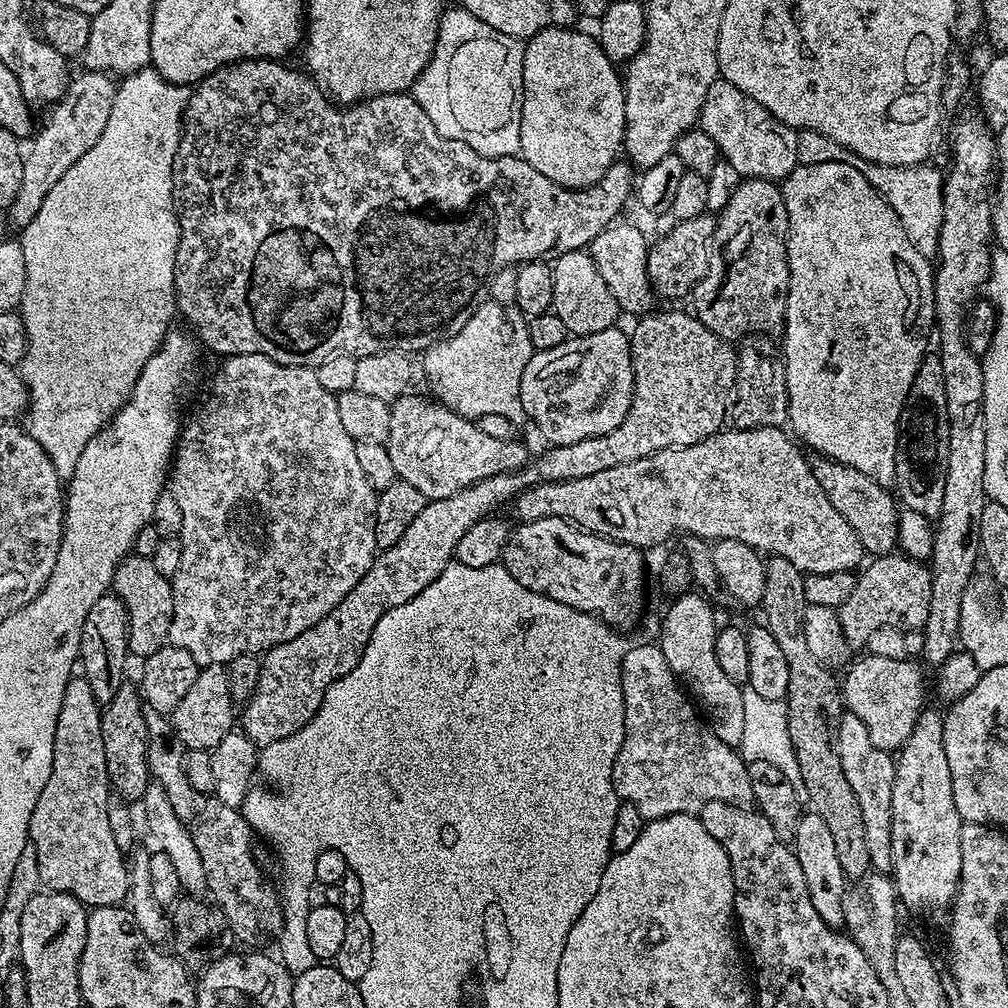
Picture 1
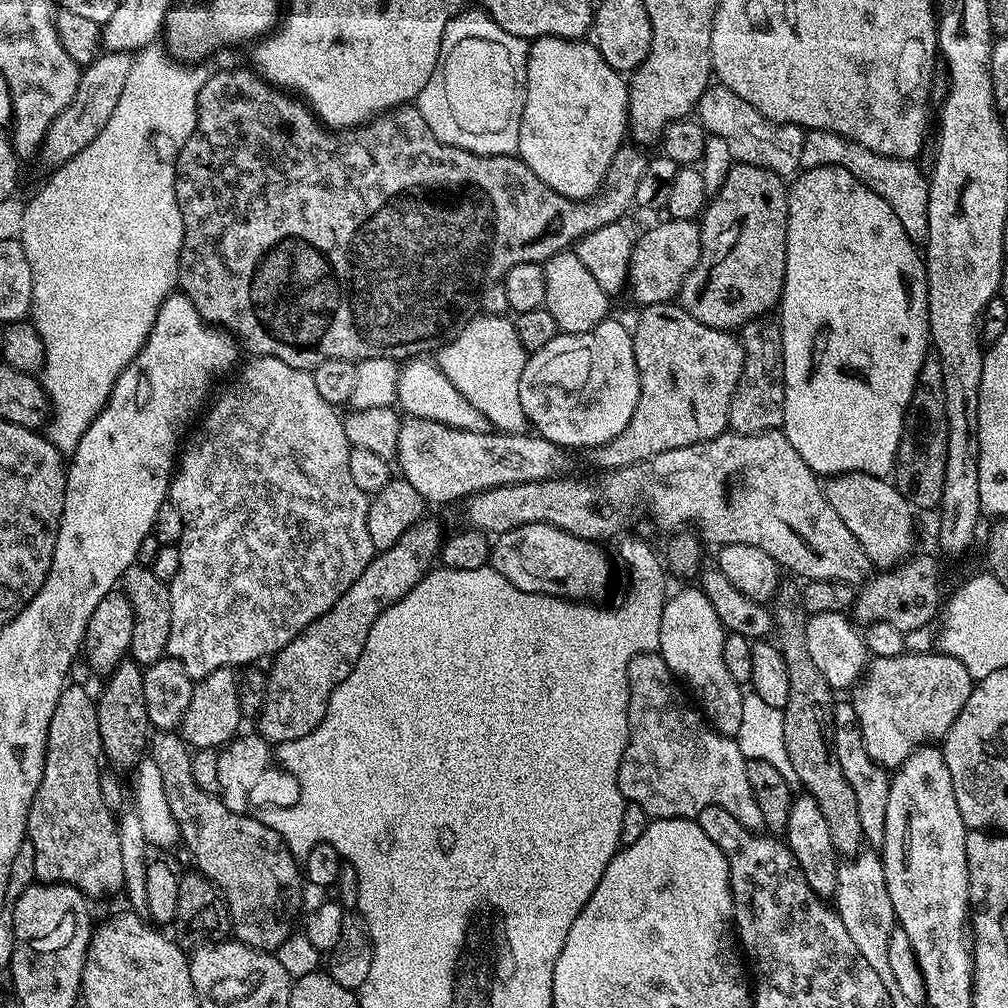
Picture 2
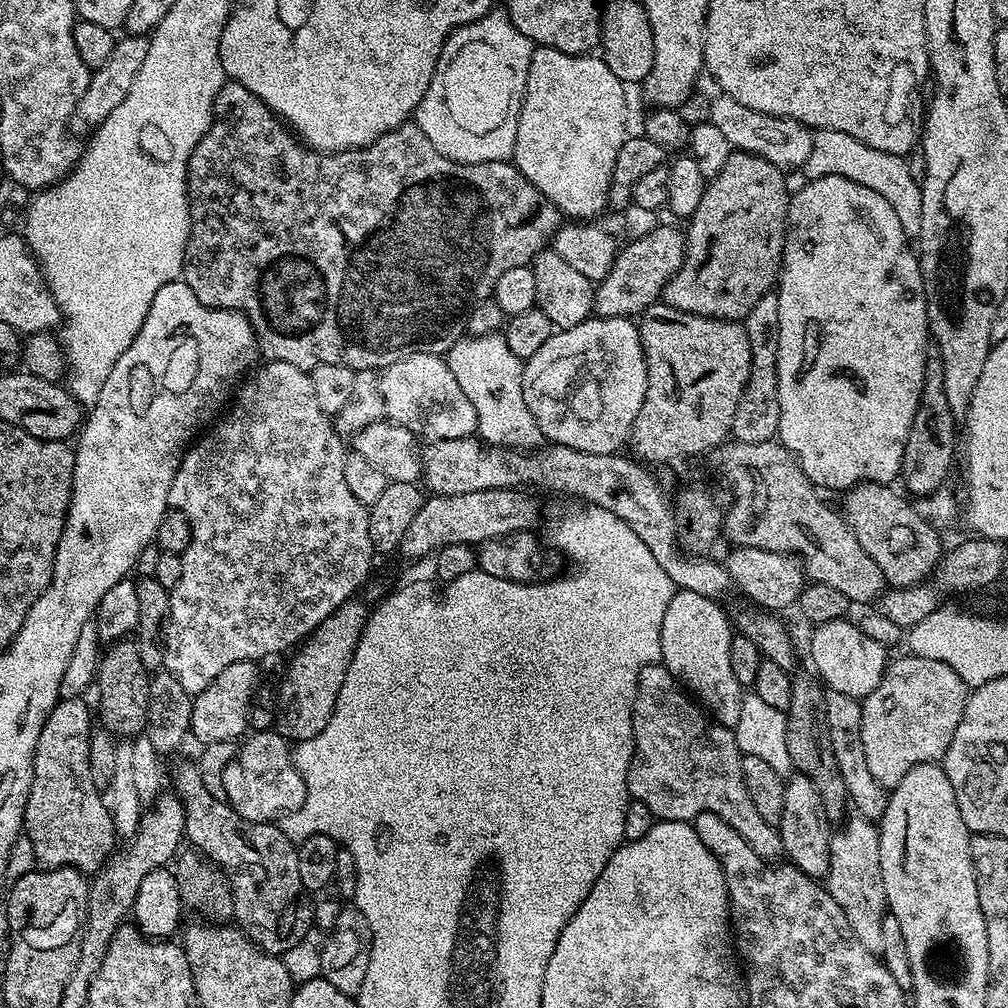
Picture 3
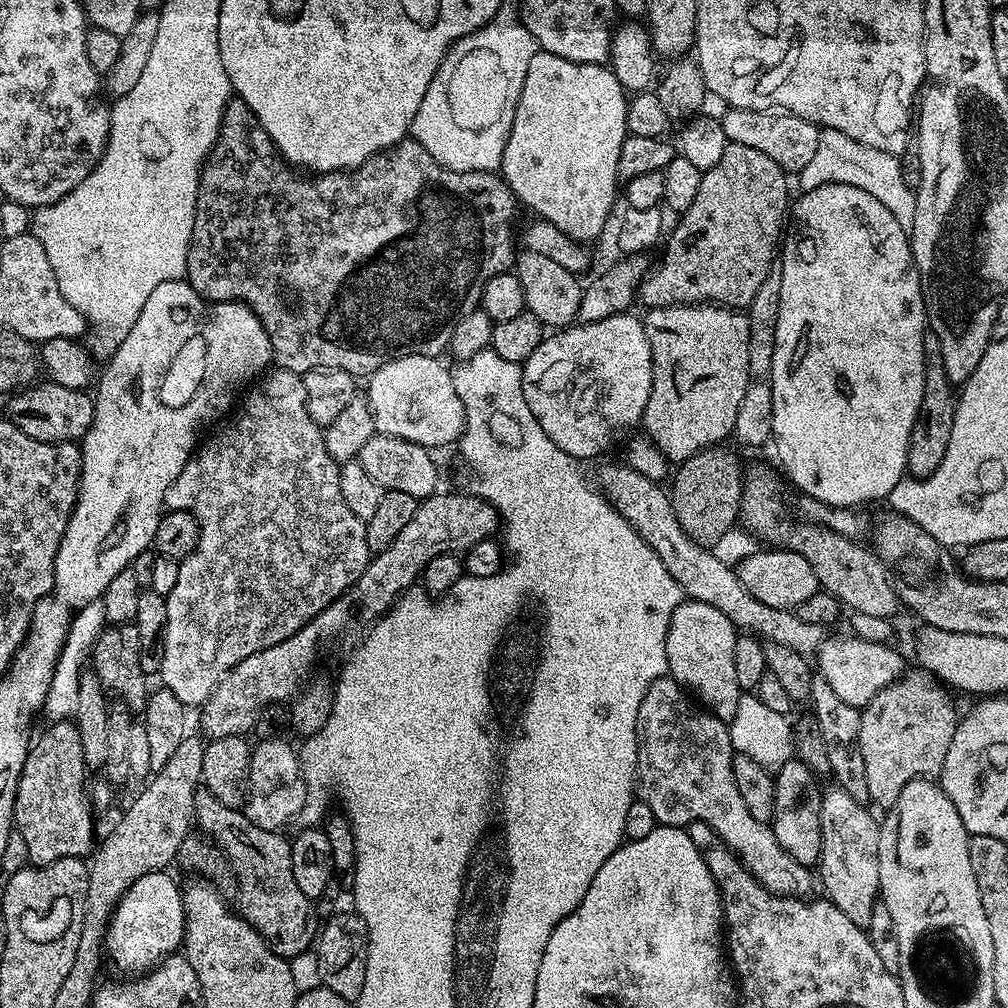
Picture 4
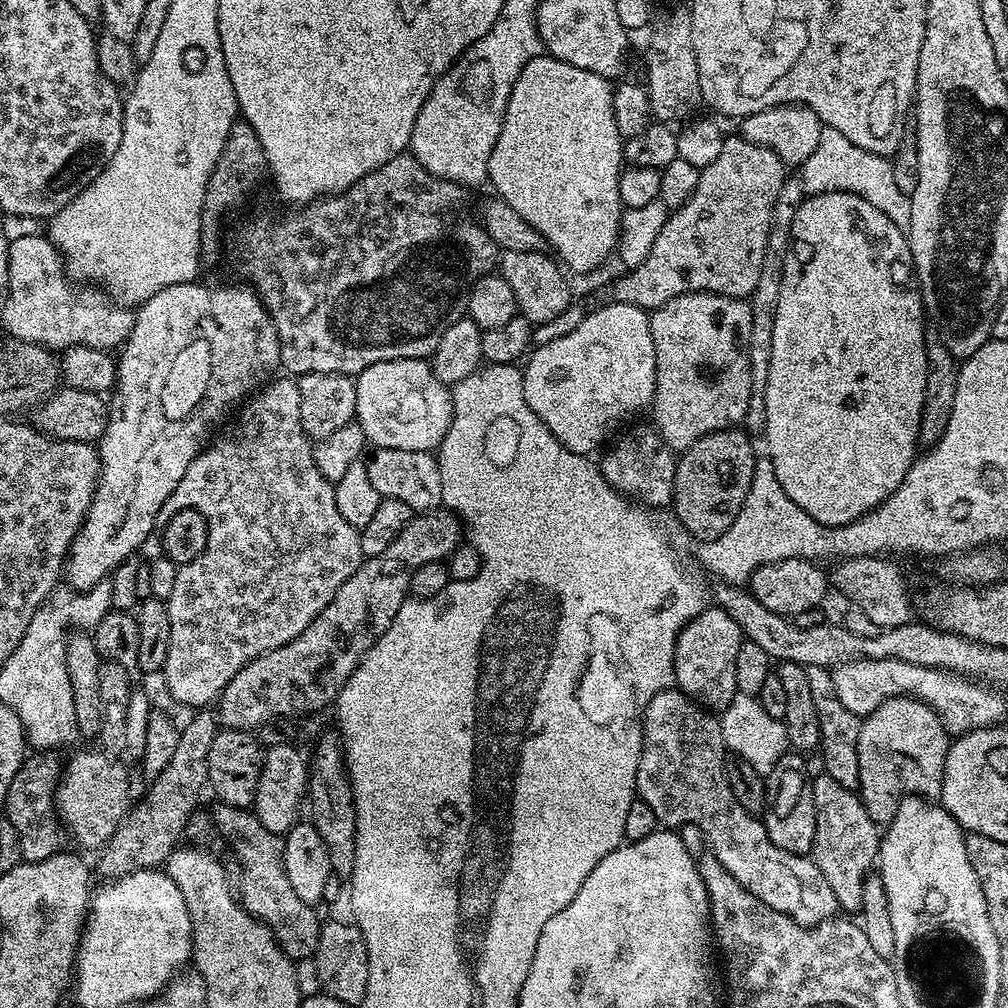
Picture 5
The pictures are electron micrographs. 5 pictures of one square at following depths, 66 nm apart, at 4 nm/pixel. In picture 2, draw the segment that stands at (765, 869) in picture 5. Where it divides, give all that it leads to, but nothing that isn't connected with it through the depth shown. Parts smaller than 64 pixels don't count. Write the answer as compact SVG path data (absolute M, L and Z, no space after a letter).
M659 651L638 654L632 659L628 667L628 745L622 754L622 762L618 766L618 786L622 790L627 803L642 806L642 810L646 810L649 818L657 820L696 818L699 817L702 810L706 810L706 806L722 806L722 810L727 810L729 814L734 814L734 818L738 818L738 822L742 822L752 832L760 832L764 828L764 819L762 818L762 810L758 810L758 802L754 799L754 790L750 790L750 778L746 778L747 765L748 761L745 760L740 747L736 745L735 739L731 735L716 731L704 719L703 715L698 711L697 705L689 699L685 689L678 683L677 677L672 675L672 669L666 666L663 655Z

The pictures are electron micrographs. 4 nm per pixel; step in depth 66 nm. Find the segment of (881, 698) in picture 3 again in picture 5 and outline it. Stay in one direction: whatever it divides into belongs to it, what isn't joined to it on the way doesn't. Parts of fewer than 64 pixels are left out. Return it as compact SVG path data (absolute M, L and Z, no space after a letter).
M894 696L860 722L858 734L858 774L860 786L858 795L864 804L866 814L877 826L886 826L898 814L898 806L908 796L925 798L939 797L944 781L944 767L950 735L940 721L939 715L930 705L910 696Z

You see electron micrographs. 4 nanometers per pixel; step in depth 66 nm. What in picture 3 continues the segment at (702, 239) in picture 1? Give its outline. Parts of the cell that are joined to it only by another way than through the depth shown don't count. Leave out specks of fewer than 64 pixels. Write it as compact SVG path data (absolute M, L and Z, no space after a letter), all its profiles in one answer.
M658 224L653 230L627 241L617 251L606 278L597 283L593 291L593 313L598 317L626 317L641 315L650 305L657 303L666 282L681 268L685 256L685 233L672 226Z

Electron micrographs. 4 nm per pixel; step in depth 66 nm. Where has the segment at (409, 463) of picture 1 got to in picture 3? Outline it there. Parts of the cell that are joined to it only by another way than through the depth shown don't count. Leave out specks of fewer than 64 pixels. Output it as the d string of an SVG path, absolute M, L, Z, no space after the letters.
M467 436L453 440L433 440L422 452L422 480L428 483L427 491L438 496L453 496L454 494L470 494L474 490L490 490L491 488L523 489L523 484L534 484L542 488L550 488L554 492L565 492L568 496L577 496L577 501L597 504L600 508L610 510L642 542L646 550L654 554L658 566L666 570L670 582L677 588L685 588L696 596L705 596L708 600L716 600L724 596L728 588L733 587L732 579L728 576L727 567L723 563L715 564L712 558L693 558L683 552L676 540L676 514L673 501L660 489L660 484L651 476L649 469L643 463L637 462L631 455L617 454L586 454L582 450L574 450L570 446L549 443L535 450L517 450L514 448L498 448L484 443L479 438Z

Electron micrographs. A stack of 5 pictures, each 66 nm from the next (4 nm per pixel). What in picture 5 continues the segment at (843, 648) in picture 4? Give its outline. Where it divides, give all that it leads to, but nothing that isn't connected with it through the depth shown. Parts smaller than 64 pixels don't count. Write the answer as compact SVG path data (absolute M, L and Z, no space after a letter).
M862 659L833 669L834 688L846 710L866 717L894 696L910 696L928 704L939 715L949 735L964 735L974 729L995 727L1007 716L1005 702L994 692L963 675L944 669L917 666L902 659Z

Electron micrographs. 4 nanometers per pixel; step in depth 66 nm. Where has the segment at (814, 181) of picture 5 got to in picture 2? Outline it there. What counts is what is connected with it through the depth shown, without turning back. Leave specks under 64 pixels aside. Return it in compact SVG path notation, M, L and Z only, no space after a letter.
M817 128L807 129L804 133L801 169L818 166L838 166L841 172L854 174L858 182L872 191L872 195L886 198L889 212L896 213L898 222L906 222L904 235L913 242L924 242L928 238L928 181L929 177L919 168L916 160L899 160L893 156L883 156L866 150L853 140L839 136L837 132L827 132Z

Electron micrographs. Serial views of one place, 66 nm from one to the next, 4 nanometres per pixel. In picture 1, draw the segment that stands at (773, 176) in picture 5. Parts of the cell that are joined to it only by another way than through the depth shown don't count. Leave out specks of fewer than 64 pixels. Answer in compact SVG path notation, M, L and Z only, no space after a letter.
M741 179L719 213L718 228L721 233L736 232L732 248L740 253L729 262L720 285L716 285L716 272L711 270L695 286L694 296L700 299L698 318L729 342L739 342L745 336L779 333L784 327L790 282L788 219L781 185L771 180Z

